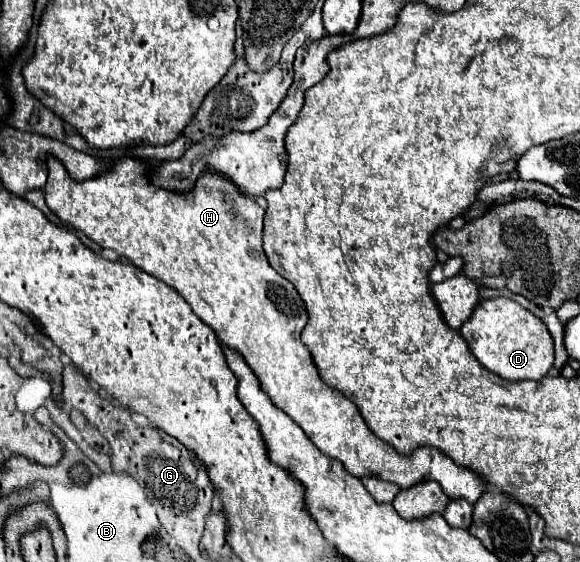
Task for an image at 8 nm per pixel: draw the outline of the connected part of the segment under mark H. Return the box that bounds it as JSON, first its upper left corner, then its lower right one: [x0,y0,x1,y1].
[44,156,486,504]

